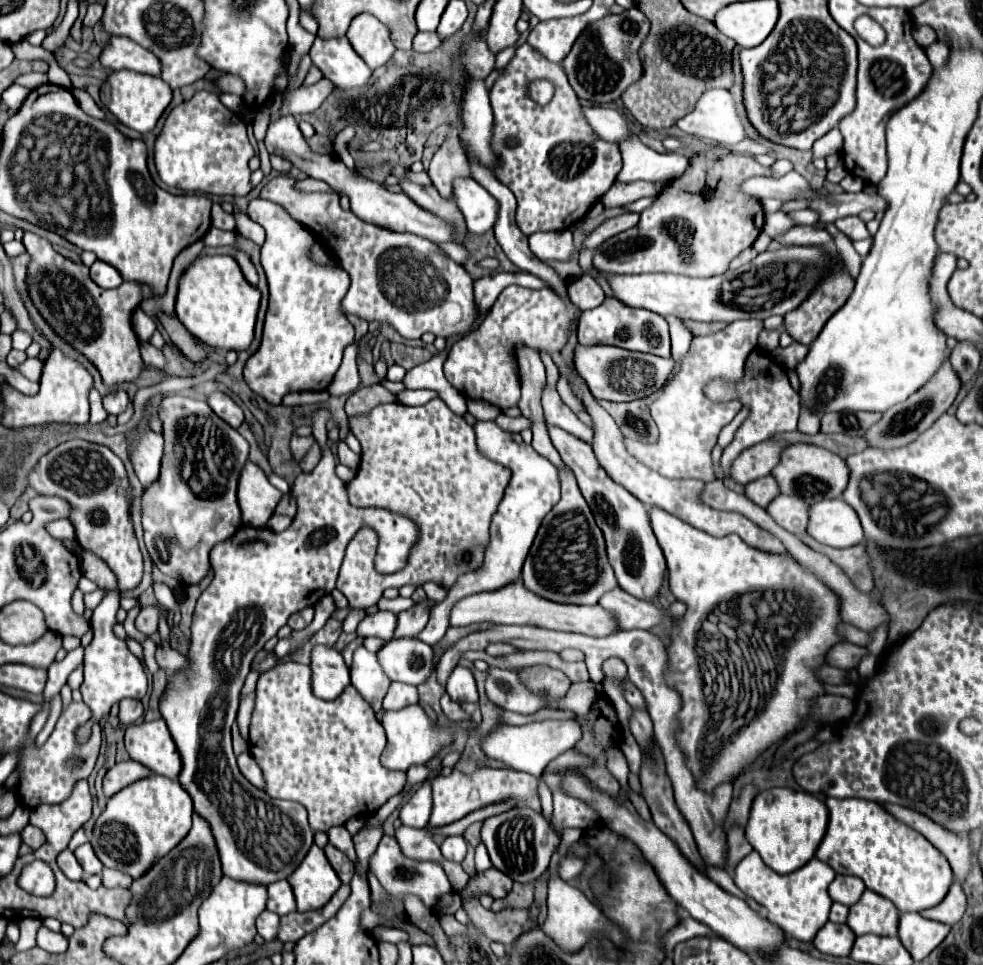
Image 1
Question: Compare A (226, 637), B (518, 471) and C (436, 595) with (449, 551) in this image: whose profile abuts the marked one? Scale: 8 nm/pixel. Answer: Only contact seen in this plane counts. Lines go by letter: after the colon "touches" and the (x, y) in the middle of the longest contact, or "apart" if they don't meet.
A: touches (377, 536)
B: touches (491, 518)
C: touches (437, 584)

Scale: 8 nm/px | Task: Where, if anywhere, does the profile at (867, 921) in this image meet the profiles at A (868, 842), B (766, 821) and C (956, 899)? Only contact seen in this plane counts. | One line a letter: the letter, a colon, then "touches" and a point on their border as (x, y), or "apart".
A: touches (886, 897)
B: apart
C: apart

